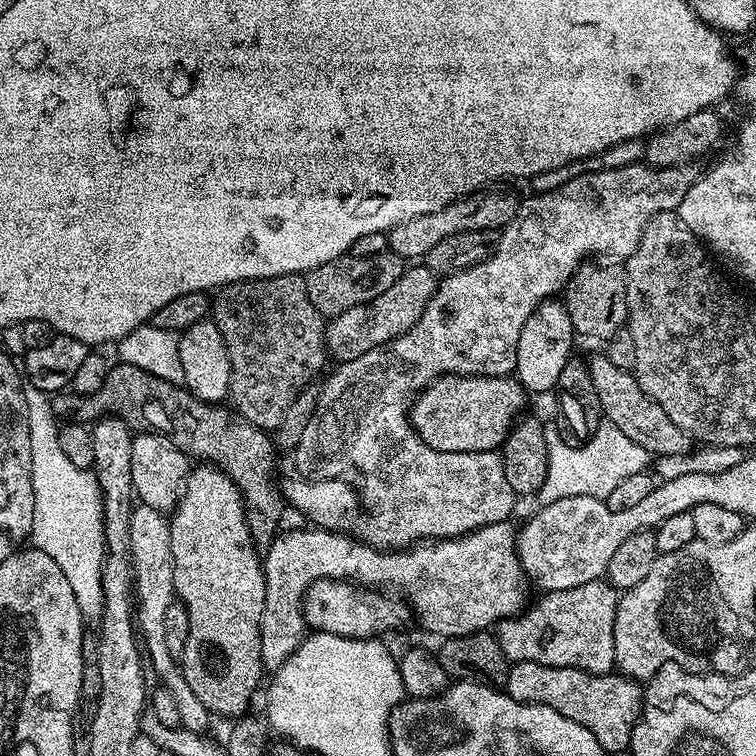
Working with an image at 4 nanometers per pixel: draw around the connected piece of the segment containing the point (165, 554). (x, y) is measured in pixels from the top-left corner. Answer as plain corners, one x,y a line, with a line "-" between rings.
137,503
132,510
128,527
128,554
132,565
134,581
134,612
138,623
138,632
142,637
142,648
146,653
147,663
156,671
159,683
174,694
178,705
180,728
186,732
207,733
210,713
202,701
190,690
181,665
166,650
166,609
174,602
174,562
170,554
169,517
150,506

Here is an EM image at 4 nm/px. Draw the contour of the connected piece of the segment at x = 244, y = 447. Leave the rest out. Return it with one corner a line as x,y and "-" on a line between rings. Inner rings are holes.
116,362
108,369
102,390
94,394
78,394
71,390
55,393
52,396
52,415
64,424
87,424
89,426
98,420
103,420
105,416
118,416
129,429
140,432
158,432
161,436
168,436
170,442
178,446
178,450
182,450
193,461
207,462
219,468
235,482
241,498
244,499
244,507
248,513
248,529
257,552
261,554
267,552
273,540
276,539
278,535
276,523
283,518
284,512
286,513
284,493
280,491
277,477
272,477
272,471
276,468
278,448
273,443
273,437
265,429
246,422
246,418
242,418
240,413
231,407
223,403
208,404
181,385
171,384
162,378
154,378
154,374
146,374
146,370
138,370
138,366

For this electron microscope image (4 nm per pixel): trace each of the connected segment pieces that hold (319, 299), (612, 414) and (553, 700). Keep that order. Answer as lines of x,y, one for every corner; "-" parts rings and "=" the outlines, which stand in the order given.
391,250
374,254
373,257
345,254
309,270
304,276
306,294
310,294
314,310
318,310
325,318
331,318
346,310
354,310
354,306
369,304
371,300
378,298
378,294
386,294
386,290
390,290
390,286
394,286
394,282
402,278
405,267
405,257
=
607,354
587,361
586,367
592,379
592,392
598,394
603,419
618,426
618,430
622,430
630,442
638,442
638,446
645,448
653,457
685,455
693,451
692,437
670,422
670,414
666,414
666,410
662,410
662,406
658,406
658,402
654,402
654,398
650,398
642,386
638,386
635,375
629,369
614,366
=
538,662
512,664
508,669
506,691
518,702
550,706
550,710
558,710
562,718
586,726
608,754
629,751
634,726
640,720
640,709
644,707
641,685
631,678
620,674
595,676
577,668
555,668

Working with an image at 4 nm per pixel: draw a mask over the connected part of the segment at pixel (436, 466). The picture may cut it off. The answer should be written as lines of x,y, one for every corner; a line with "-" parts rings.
641,162
621,168
604,169
597,167
596,172
584,170
580,176
575,176
565,182
553,192
542,192
533,195
533,200
528,205
523,205
522,211
517,215
515,221
499,233
499,240
494,244
494,251
487,259
471,266
461,267
459,271
453,271
445,275
439,281
433,298
426,306
422,318
406,334
362,354
362,358
346,360
335,365
332,377
325,382
324,388
319,389
317,406
306,430
302,433
301,441
298,442
294,457
296,457
296,468
305,480
344,480
351,484
358,493
359,503
368,511
368,517
364,520
363,539
374,548
381,550
408,550
421,542
435,542
437,540
453,540
455,536
467,536
470,532
476,532
479,528
485,528
491,524
502,524
509,519
508,515
516,508
518,497
516,491
506,480
504,469
504,457
499,451
494,452
443,452
434,450
422,442
422,438
412,428
410,413
417,396
424,389
430,387
435,380
442,376
507,376
516,370
516,347
518,346
518,334
522,334
522,326
526,326
526,318
539,304
545,300
555,297
571,280
576,269
585,263
586,258
608,258
604,256
621,256
627,258
634,254
638,242
642,238
644,228
659,212
676,212
680,207
682,198
686,198
686,190
696,184
696,180
702,175
701,169
696,169
695,163
681,164
678,168
653,168
647,163

